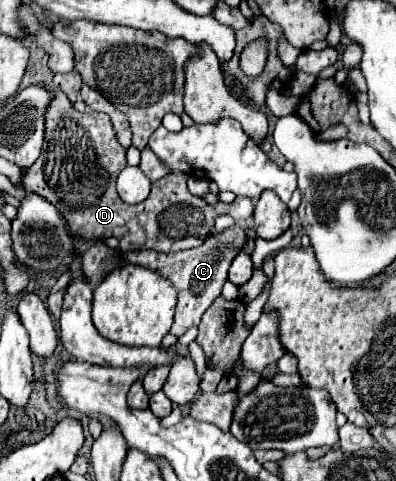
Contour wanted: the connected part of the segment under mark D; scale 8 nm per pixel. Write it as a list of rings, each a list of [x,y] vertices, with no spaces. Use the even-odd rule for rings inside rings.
[[[60,89],[52,91],[52,103],[44,115],[44,145],[40,159],[26,171],[24,189],[52,203],[68,227],[80,233],[86,241],[116,237],[120,251],[154,249],[154,251],[184,251],[198,247],[214,229],[218,213],[230,213],[236,221],[248,221],[254,211],[254,201],[236,197],[234,203],[208,205],[202,197],[188,191],[182,171],[172,171],[152,185],[146,201],[138,205],[124,203],[116,193],[116,177],[126,165],[126,149],[116,143],[112,123],[104,113],[80,113]]]

